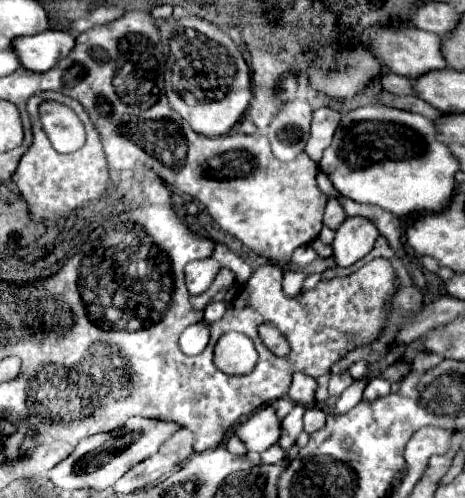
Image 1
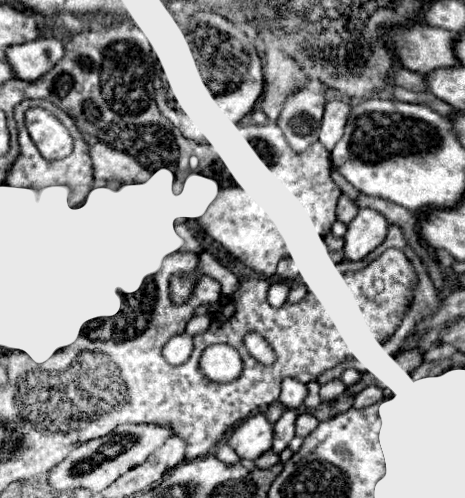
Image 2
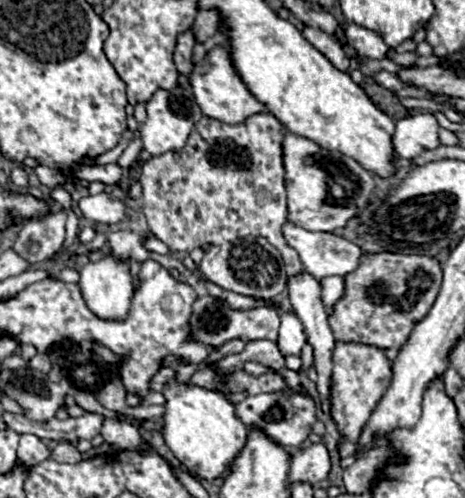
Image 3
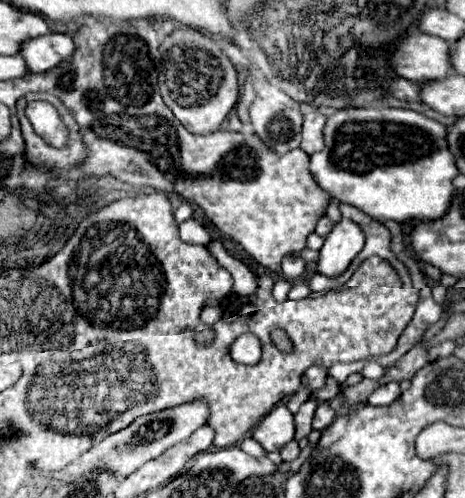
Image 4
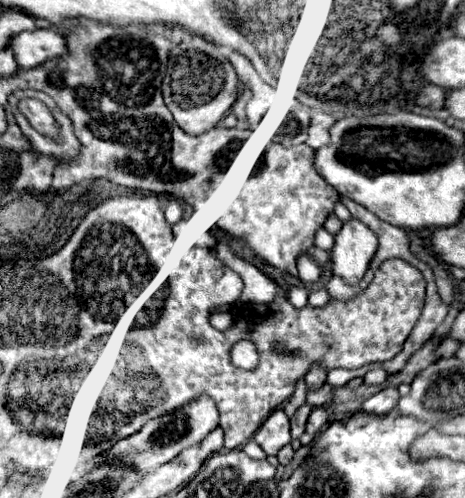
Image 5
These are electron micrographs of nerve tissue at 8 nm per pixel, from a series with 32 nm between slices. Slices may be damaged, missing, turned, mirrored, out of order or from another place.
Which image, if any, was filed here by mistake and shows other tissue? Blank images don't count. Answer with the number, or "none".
3

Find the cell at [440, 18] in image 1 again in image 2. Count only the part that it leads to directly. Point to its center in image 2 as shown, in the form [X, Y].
[450, 14]

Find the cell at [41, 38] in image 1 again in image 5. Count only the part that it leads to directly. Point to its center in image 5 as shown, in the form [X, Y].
[31, 47]

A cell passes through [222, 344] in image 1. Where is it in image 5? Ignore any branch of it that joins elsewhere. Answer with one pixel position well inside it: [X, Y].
[245, 356]

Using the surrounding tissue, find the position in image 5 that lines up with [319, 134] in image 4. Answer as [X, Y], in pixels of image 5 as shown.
[327, 133]

